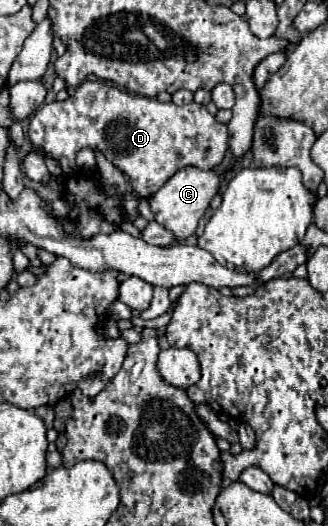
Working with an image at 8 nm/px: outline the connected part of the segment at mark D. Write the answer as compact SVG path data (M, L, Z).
M100 80L85 81L66 101L54 101L42 105L30 119L28 137L34 147L42 147L46 155L54 157L60 163L62 171L68 175L70 171L72 173L76 171L74 159L80 149L90 147L92 151L94 149L102 151L106 159L112 161L114 167L118 167L126 175L132 193L136 193L138 197L152 197L182 167L190 167L190 165L198 169L218 167L228 151L226 125L216 121L216 117L212 117L204 105L194 101L182 107L174 103L160 103L158 99L128 93L114 84Z

